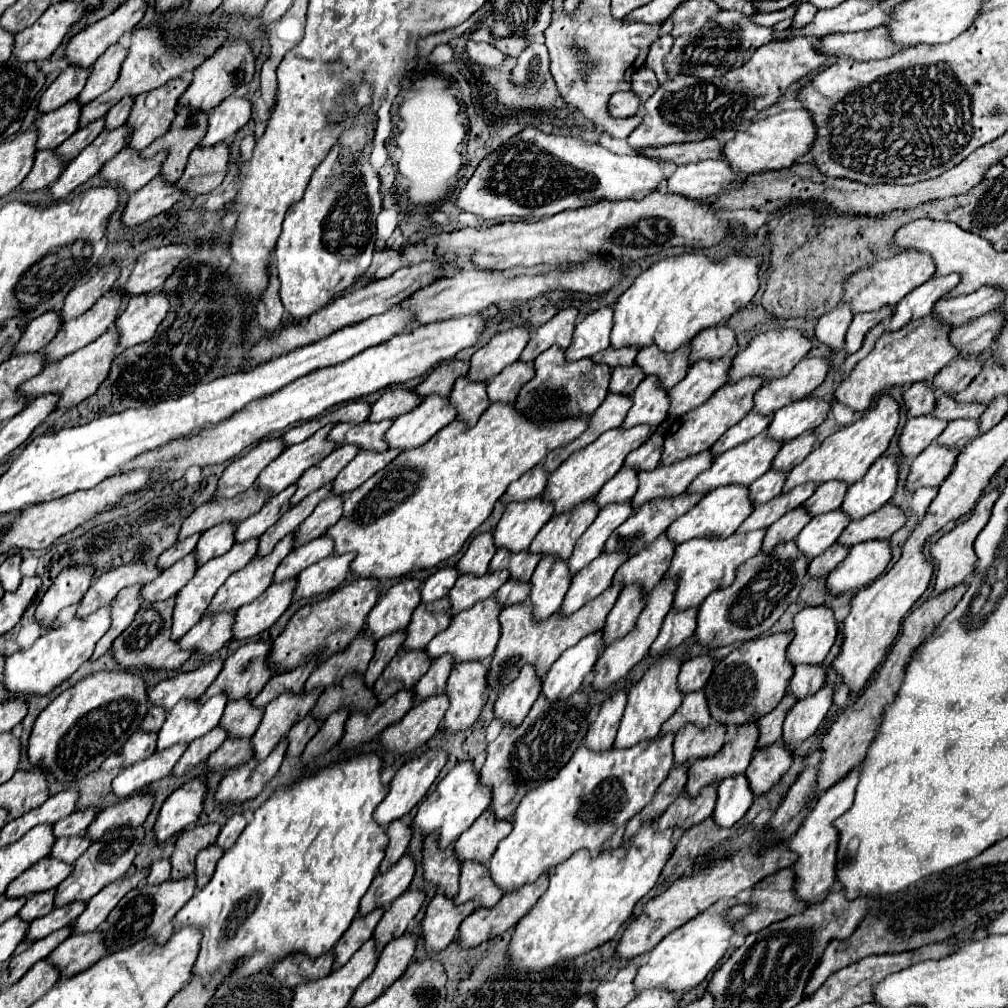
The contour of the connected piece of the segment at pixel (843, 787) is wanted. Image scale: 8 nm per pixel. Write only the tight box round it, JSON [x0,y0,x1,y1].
[788,770,858,904]

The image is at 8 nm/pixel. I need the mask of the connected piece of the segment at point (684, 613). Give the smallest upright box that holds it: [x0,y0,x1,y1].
[650,608,698,656]

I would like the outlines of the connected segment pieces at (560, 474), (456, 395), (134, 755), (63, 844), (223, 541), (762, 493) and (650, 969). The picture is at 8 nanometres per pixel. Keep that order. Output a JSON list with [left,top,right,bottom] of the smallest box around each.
[[544,424,652,514],[450,376,490,426],[122,730,156,766],[52,836,92,864],[196,522,236,566],[750,470,786,504],[634,904,748,992]]

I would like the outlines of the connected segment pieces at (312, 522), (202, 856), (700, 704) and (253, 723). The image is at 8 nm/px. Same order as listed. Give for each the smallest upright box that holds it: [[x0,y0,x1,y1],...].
[[296,494,344,546],[196,844,224,890],[664,690,710,728],[220,698,264,738]]

